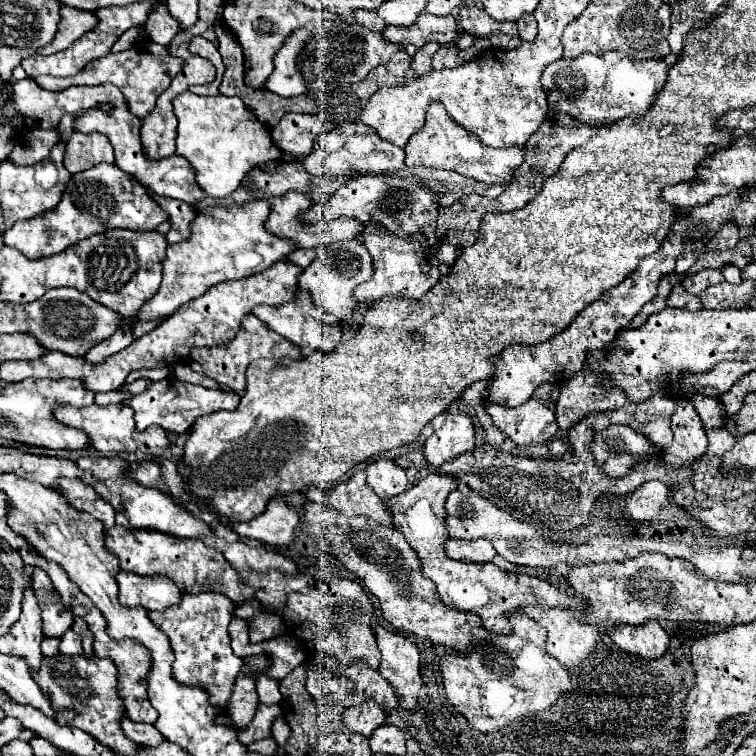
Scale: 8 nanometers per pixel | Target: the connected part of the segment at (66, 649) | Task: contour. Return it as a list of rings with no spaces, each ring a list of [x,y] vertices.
[[[67,630],[67,632],[61,636],[59,652],[60,654],[69,654],[69,656],[75,656],[75,654],[83,654],[81,636],[79,636],[79,634],[75,634],[73,630]]]

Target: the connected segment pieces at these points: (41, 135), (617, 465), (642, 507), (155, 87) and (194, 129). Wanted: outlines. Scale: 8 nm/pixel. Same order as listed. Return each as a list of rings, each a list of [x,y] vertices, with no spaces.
[[[25,130],[21,142],[11,152],[11,160],[17,164],[35,164],[47,158],[53,144],[59,140],[55,130]]]
[[[609,426],[595,434],[591,442],[595,462],[613,478],[627,476],[643,462],[657,462],[661,450],[647,436],[633,432],[627,426]]]
[[[649,480],[627,496],[627,514],[635,520],[651,520],[661,512],[667,500],[669,500],[667,484],[659,480]]]
[[[145,38],[145,40],[139,40],[135,46],[131,46],[125,52],[107,54],[103,58],[97,58],[95,62],[91,62],[91,66],[87,66],[87,70],[83,70],[83,74],[77,74],[75,78],[45,76],[45,78],[37,78],[37,84],[47,90],[65,90],[69,86],[83,86],[83,84],[95,86],[95,84],[111,82],[125,96],[131,114],[135,114],[137,118],[143,118],[153,110],[157,98],[163,94],[163,90],[167,90],[167,86],[181,72],[181,68],[183,68],[183,58],[171,56],[169,46],[161,46],[161,44],[155,44],[153,40]]]
[[[183,92],[173,100],[173,112],[179,120],[177,154],[191,160],[197,172],[199,188],[213,198],[225,198],[235,192],[243,176],[255,166],[277,160],[281,150],[271,142],[267,128],[245,108],[241,98],[195,96]]]

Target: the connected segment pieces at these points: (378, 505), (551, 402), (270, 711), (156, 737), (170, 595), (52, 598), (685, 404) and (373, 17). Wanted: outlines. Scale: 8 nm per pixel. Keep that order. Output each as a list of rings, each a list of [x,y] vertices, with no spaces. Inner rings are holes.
[[[365,472],[353,474],[347,482],[341,482],[335,488],[321,490],[312,487],[309,491],[311,502],[329,504],[331,508],[347,516],[369,516],[375,522],[391,524],[391,512],[383,504],[383,500],[367,486]],[[325,491],[327,491],[327,502]]]
[[[543,384],[539,386],[539,390],[535,390],[535,394],[523,406],[517,406],[515,410],[507,406],[487,406],[487,414],[491,416],[493,424],[517,444],[537,444],[537,442],[547,444],[549,440],[555,440],[555,434],[559,430],[557,420],[555,420],[557,398],[559,398],[559,386]]]
[[[259,704],[251,726],[247,726],[247,730],[243,730],[243,732],[237,732],[239,740],[243,744],[253,744],[257,740],[267,738],[271,734],[271,724],[273,724],[273,720],[277,716],[281,716],[281,708],[279,706],[263,706],[263,704]]]
[[[123,718],[123,730],[129,734],[129,738],[133,742],[139,744],[147,744],[147,746],[159,746],[161,742],[165,742],[159,734],[159,730],[155,730],[153,724],[135,724],[129,718]]]
[[[131,572],[117,576],[119,602],[127,608],[143,608],[147,612],[163,612],[181,600],[179,588],[169,578],[143,578]]]
[[[33,568],[33,592],[41,606],[43,634],[61,636],[71,626],[73,614],[61,604],[61,598],[53,588],[51,578],[41,568]]]
[[[688,398],[676,400],[677,408],[671,416],[673,444],[663,448],[663,462],[671,468],[681,468],[703,458],[707,452],[707,434],[699,415]]]
[[[357,10],[357,12],[353,14],[353,18],[355,18],[357,24],[363,24],[363,26],[375,30],[375,32],[381,32],[381,30],[385,28],[383,18],[379,18],[377,14],[373,14],[373,12],[369,12],[369,10]]]

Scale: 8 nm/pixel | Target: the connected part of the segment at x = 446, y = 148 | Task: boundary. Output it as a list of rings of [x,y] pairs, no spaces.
[[[435,104],[431,106],[427,114],[427,122],[423,130],[415,132],[405,148],[405,166],[427,166],[427,168],[441,168],[441,170],[455,170],[461,176],[475,178],[485,184],[507,184],[513,178],[513,170],[523,164],[523,148],[521,146],[511,146],[507,150],[503,148],[491,148],[479,142],[475,134],[463,130],[449,114],[443,110],[443,106]]]

